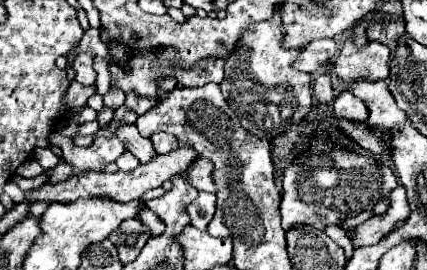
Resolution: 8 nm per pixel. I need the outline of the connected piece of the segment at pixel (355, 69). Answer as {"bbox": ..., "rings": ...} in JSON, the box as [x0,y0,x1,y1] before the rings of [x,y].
{"bbox":[333,40,389,84],"rings":[[[347,40],[333,70],[345,84],[355,80],[385,80],[389,76],[389,54],[389,48],[375,40],[365,48],[353,48],[353,42]]]}

